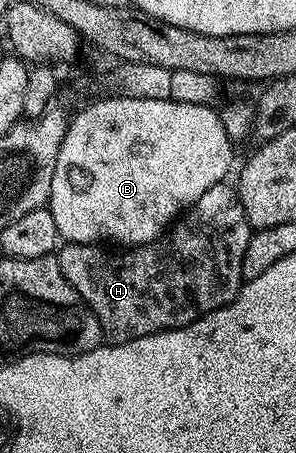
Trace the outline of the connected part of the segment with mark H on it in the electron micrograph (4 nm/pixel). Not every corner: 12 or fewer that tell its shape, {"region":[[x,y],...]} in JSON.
{"region":[[223,182],[151,244],[63,243],[111,344],[183,328],[242,287],[252,229]]}

